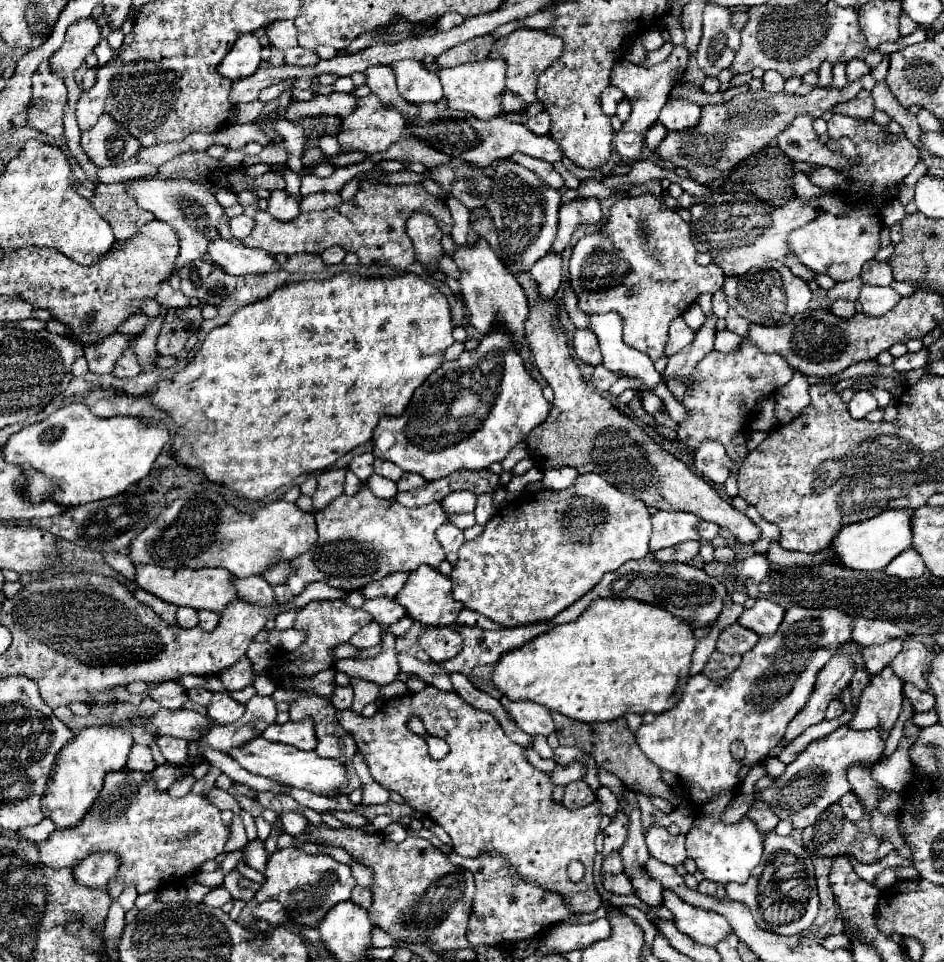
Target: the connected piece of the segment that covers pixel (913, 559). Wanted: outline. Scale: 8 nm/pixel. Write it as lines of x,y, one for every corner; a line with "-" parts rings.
910,548
906,552
902,552
902,556
898,556
898,560
894,560
894,564
888,564
884,570
888,576
896,576
896,578
918,578
926,572
926,564
922,560
922,556

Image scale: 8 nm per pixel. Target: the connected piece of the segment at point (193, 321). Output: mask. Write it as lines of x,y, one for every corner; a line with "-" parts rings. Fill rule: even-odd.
186,306
186,308
170,308
166,320
162,324
156,350
160,356
178,356
184,350
186,340
198,332
202,324
200,308

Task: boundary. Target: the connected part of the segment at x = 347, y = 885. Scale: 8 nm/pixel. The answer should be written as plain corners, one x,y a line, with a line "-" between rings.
278,848
272,856
268,856
264,870
264,884
256,892
256,902
276,900
284,906
292,924
302,928
320,928
324,914
338,902
350,900
350,888
354,888
356,880
350,874
350,866
336,862
324,854
306,854
298,848

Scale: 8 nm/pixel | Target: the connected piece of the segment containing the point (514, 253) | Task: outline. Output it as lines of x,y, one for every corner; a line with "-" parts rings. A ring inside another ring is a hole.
510,158
496,164
492,182
494,186
486,200
486,208
494,220
498,236
502,236
502,260
514,272
530,270
536,260
546,256
556,238
560,190
550,188
540,180
540,176

